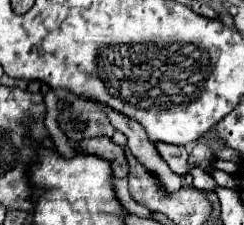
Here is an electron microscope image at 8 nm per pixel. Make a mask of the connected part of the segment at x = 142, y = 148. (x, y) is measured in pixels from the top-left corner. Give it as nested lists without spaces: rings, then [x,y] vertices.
[[[100,105],[100,109],[108,115],[110,123],[114,125],[114,129],[122,131],[128,137],[128,147],[138,157],[138,161],[142,161],[142,165],[146,165],[146,169],[150,169],[152,173],[158,173],[158,177],[162,177],[162,185],[166,185],[166,189],[174,191],[174,189],[182,187],[180,175],[170,171],[170,167],[158,155],[154,143],[146,137],[146,131],[142,129],[142,125],[138,121],[114,111],[108,105]]]

